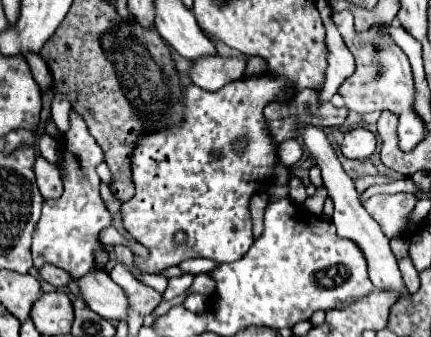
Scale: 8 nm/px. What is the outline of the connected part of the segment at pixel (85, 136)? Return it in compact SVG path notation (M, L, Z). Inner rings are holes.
M71 109L69 113L69 131L65 133L65 137L67 139L61 163L61 177L65 191L59 199L43 201L43 211L33 231L33 263L35 267L51 263L71 273L73 279L77 279L87 271L95 269L93 251L99 245L97 235L101 229L111 225L111 213L107 211L99 195L101 179L95 173L95 167L103 163L103 151L97 145L97 141L93 141L85 121L75 109Z

